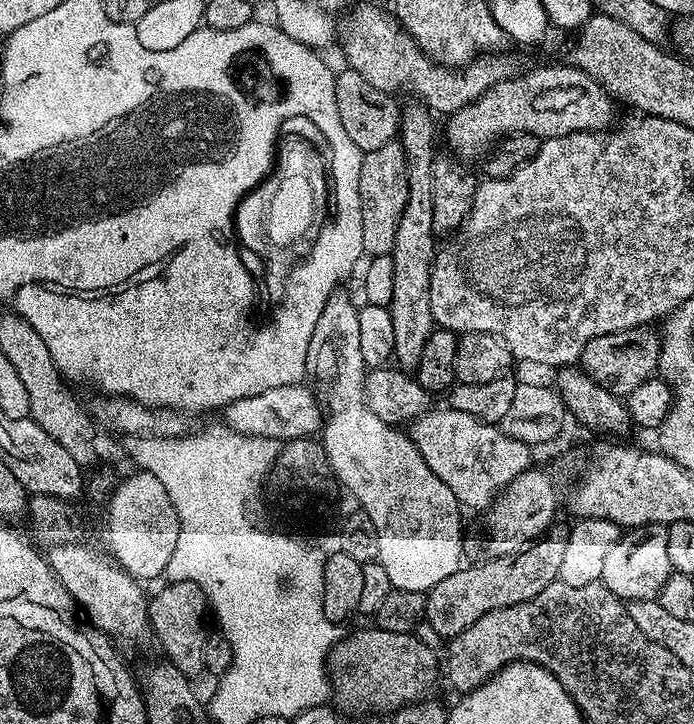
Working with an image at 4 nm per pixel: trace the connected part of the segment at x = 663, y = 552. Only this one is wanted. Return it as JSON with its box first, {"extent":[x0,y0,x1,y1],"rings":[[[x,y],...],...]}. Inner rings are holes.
{"extent":[600,524,670,600],"rings":[[[647,524],[641,528],[629,528],[606,554],[600,580],[621,600],[654,600],[670,578],[670,553],[666,547],[667,527],[663,524]]]}

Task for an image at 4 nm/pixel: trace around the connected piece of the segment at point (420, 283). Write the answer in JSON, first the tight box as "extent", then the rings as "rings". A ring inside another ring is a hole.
{"extent":[390,102,438,370],"rings":[[[412,102],[400,113],[398,125],[398,143],[404,147],[406,170],[408,171],[408,193],[406,208],[402,210],[402,218],[398,218],[398,232],[394,234],[394,250],[391,257],[394,262],[394,298],[390,311],[394,318],[394,360],[401,369],[414,370],[422,358],[422,346],[426,346],[426,338],[434,330],[434,321],[430,314],[430,274],[432,260],[436,256],[438,236],[434,230],[434,178],[432,177],[432,142],[435,140],[436,128],[432,125],[433,113],[420,102]]]}

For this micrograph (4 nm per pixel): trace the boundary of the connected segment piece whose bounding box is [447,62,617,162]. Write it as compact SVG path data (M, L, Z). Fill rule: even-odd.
M571 63L536 68L525 76L517 74L511 80L498 82L470 106L451 113L447 117L448 144L453 149L449 149L458 154L461 161L469 162L475 156L483 157L505 136L515 136L518 132L541 138L598 132L613 123L615 107L605 88Z

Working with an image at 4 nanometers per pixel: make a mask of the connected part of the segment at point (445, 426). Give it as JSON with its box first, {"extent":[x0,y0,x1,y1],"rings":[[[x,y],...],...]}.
{"extent":[410,406,533,510],"rings":[[[450,406],[443,407],[423,412],[411,425],[410,437],[426,460],[426,466],[454,490],[465,509],[487,510],[508,484],[528,471],[533,463],[533,449],[510,438],[495,424],[462,414],[462,410]]]}

